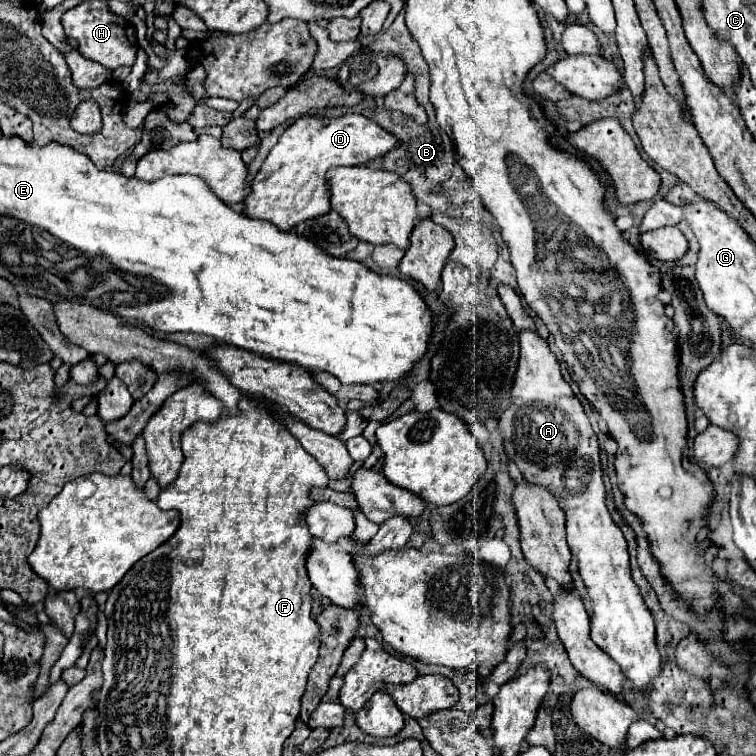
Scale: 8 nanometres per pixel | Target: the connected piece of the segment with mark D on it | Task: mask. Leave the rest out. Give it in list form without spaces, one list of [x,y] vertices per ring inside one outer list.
[[[345,114],[341,118],[321,118],[321,116],[301,116],[297,118],[277,140],[277,144],[271,148],[269,156],[261,164],[257,176],[251,180],[251,194],[243,200],[245,214],[249,218],[267,218],[273,222],[279,230],[289,232],[297,224],[317,218],[321,214],[327,214],[331,210],[329,204],[329,188],[325,184],[325,172],[335,166],[359,166],[365,164],[377,156],[385,156],[389,150],[397,146],[397,140],[385,132],[379,124],[373,120],[361,116],[361,114]]]

